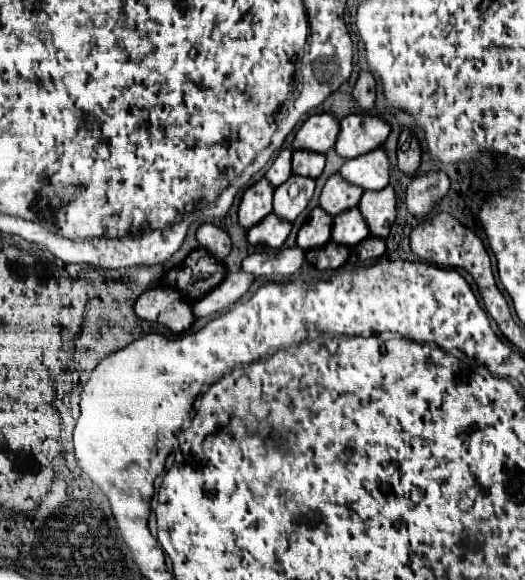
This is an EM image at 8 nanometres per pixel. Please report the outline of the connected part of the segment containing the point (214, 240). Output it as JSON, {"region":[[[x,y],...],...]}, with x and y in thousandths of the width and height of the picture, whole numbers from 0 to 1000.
{"region":[[[385,384],[385,388],[377,391],[373,409],[377,409],[377,419],[381,419],[389,429],[396,429],[415,450],[427,450],[427,447],[434,443],[438,429],[442,429],[442,419],[438,419],[434,402],[430,402],[423,391],[415,391],[415,388]]]}

